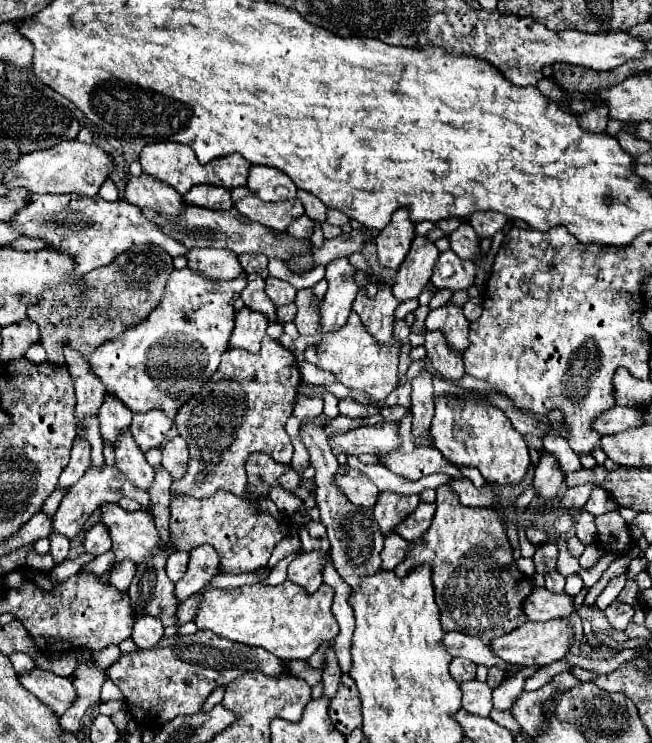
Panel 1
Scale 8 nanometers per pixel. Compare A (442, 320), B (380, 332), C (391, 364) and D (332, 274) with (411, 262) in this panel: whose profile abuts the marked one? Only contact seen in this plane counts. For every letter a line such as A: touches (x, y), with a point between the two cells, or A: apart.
A: apart
B: touches (393, 294)
C: apart
D: apart

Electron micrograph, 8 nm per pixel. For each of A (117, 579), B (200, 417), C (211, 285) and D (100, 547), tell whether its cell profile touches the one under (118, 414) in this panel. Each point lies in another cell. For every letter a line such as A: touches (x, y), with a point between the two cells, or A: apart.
A: apart
B: apart
C: touches (121, 401)
D: apart

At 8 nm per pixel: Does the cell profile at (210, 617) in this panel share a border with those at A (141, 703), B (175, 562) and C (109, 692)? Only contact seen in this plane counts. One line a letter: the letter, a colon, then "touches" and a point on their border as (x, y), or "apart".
A: touches (242, 643)
B: apart
C: apart

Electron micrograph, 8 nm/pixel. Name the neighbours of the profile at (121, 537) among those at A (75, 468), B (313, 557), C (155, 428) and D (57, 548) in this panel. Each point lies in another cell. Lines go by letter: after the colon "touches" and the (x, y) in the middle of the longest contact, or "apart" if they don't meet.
A: apart
B: apart
C: apart
D: apart

